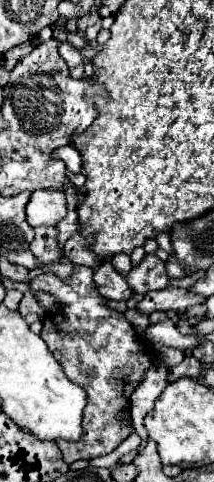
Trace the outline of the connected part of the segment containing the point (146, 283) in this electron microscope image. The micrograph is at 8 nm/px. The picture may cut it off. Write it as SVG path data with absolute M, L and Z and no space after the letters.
M146 254L138 266L124 276L134 294L146 294L148 290L162 290L168 286L164 262L156 254Z

